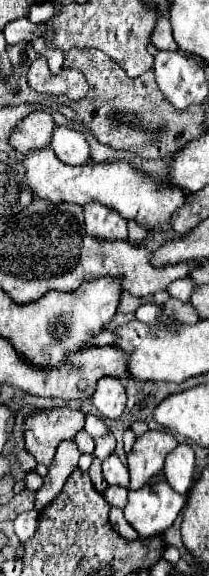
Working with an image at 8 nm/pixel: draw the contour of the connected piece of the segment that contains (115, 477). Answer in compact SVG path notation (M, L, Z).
M111 454L109 458L103 460L103 476L107 484L117 484L117 486L129 486L129 474L127 468L121 464L117 454Z

